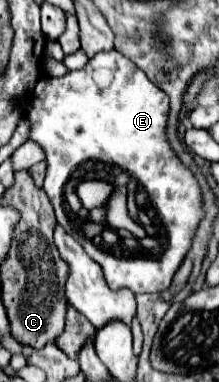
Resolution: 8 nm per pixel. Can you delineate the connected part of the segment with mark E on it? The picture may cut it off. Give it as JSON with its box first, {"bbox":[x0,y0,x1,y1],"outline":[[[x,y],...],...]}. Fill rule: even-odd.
{"bbox":[27,51,203,293],"outline":[[[119,51],[109,53],[97,53],[87,61],[83,69],[67,71],[63,77],[43,77],[35,87],[35,99],[33,109],[27,113],[27,119],[31,123],[29,141],[35,141],[41,145],[45,153],[47,173],[43,189],[49,195],[57,223],[69,229],[69,233],[81,241],[83,249],[89,253],[93,261],[97,261],[103,267],[105,279],[111,289],[127,287],[133,293],[161,293],[169,287],[175,271],[179,269],[183,257],[187,255],[191,247],[193,233],[203,217],[203,203],[201,203],[201,189],[193,173],[181,165],[177,155],[171,151],[167,137],[165,137],[165,121],[169,113],[169,97],[127,57],[121,57]],[[109,165],[117,165],[119,169],[127,171],[131,175],[131,207],[135,205],[139,209],[139,223],[145,227],[147,235],[159,241],[157,253],[137,251],[133,245],[125,245],[123,239],[119,239],[115,245],[107,245],[101,237],[103,225],[93,223],[87,217],[87,211],[71,211],[67,199],[65,199],[65,185],[73,175],[93,175],[89,171],[109,171]]]}

